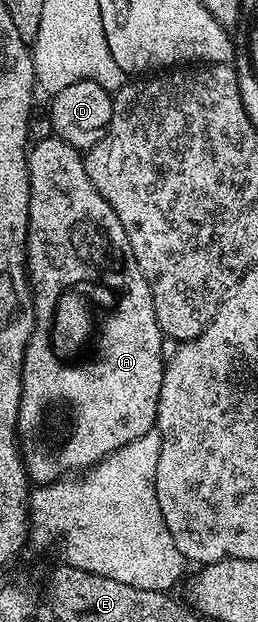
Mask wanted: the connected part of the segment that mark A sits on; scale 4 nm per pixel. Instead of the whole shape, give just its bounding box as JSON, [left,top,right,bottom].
[16,137,166,485]

